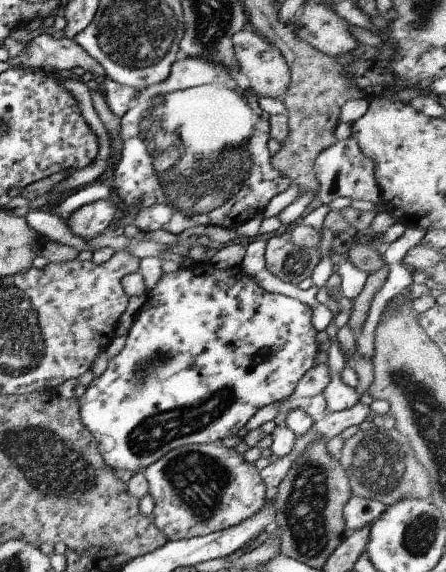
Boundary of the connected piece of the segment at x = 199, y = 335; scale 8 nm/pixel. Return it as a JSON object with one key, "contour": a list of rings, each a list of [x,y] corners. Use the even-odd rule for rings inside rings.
{"contour":[[[240,265],[229,267],[227,270],[211,270],[209,274],[203,272],[203,266],[178,268],[170,273],[161,273],[146,294],[145,301],[126,334],[122,350],[109,360],[103,374],[93,379],[84,388],[83,394],[76,399],[80,421],[93,436],[98,453],[105,464],[118,475],[124,470],[141,471],[171,449],[183,445],[212,443],[226,436],[233,436],[239,428],[245,426],[257,409],[291,396],[299,379],[314,365],[313,360],[319,350],[315,343],[316,330],[312,326],[308,306],[286,295],[265,292],[243,272]]]}

